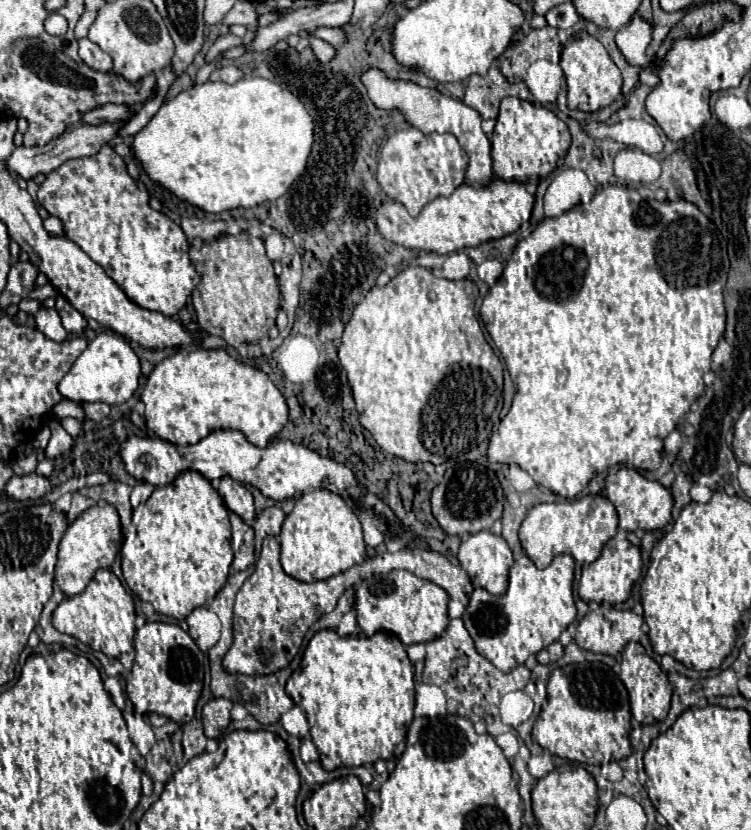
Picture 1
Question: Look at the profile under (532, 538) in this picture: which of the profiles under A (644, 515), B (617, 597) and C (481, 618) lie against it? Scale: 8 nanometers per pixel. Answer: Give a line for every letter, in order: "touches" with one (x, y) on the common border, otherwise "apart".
A: touches (615, 509)
B: touches (602, 549)
C: touches (551, 560)

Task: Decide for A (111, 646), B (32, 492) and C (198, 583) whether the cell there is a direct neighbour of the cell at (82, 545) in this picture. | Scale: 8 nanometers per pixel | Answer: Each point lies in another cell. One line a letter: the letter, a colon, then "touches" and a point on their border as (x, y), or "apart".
A: touches (88, 583)
B: apart
C: touches (121, 541)

